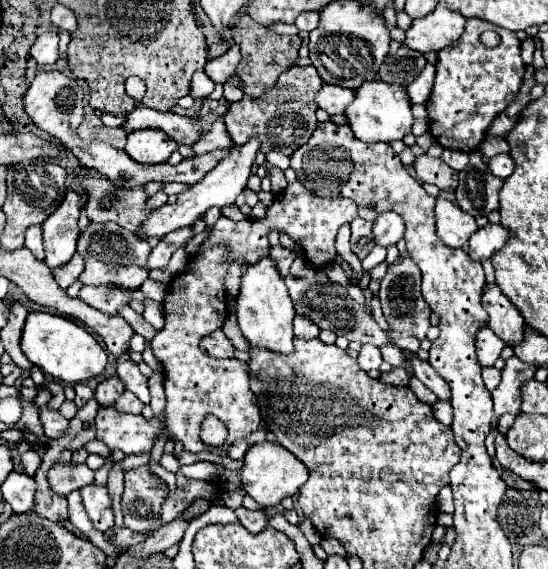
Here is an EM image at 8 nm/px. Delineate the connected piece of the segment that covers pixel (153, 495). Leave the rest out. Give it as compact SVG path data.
M147 467L125 471L125 491L121 497L125 527L133 531L149 531L157 525L159 509L165 501L167 487L153 481Z

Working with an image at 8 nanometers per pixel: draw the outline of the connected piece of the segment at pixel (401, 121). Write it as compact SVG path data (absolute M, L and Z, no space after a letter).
M365 81L357 89L357 97L347 107L347 123L353 129L353 133L365 141L365 143L375 143L375 141L395 141L403 139L407 133L411 133L413 125L413 115L411 115L411 101L401 85L387 85L383 81Z

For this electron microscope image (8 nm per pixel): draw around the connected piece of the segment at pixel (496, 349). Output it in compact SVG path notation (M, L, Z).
M483 327L483 331L479 331L477 335L477 357L481 367L491 367L499 359L503 347L505 343L497 335L493 335L489 327Z

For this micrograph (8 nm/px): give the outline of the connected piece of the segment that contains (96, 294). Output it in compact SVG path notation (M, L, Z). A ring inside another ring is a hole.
M99 285L99 287L83 287L79 293L79 299L85 301L87 305L91 305L93 309L103 311L105 315L117 315L117 307L127 305L133 295L131 293L141 293L137 291L125 291L123 287L115 287L115 285Z

